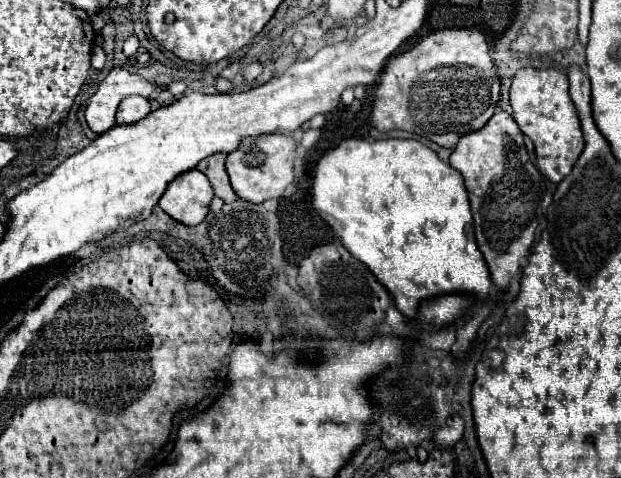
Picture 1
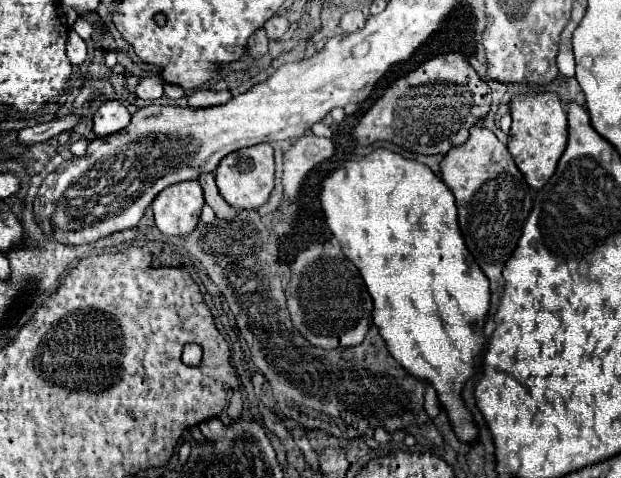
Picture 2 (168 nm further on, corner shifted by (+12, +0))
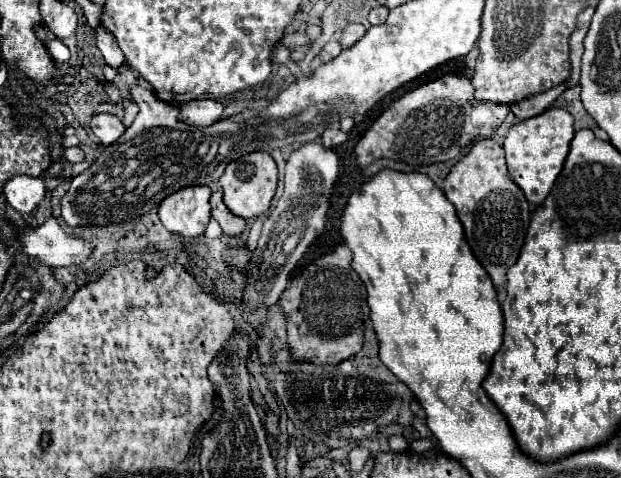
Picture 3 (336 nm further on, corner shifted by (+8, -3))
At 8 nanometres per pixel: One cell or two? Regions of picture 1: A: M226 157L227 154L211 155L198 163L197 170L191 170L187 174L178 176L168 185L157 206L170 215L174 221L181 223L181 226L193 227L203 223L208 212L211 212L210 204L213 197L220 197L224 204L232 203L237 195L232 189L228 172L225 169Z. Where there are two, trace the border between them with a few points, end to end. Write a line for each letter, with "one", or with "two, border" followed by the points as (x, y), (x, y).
A: two, border (197, 170), (206, 177), (215, 195)

